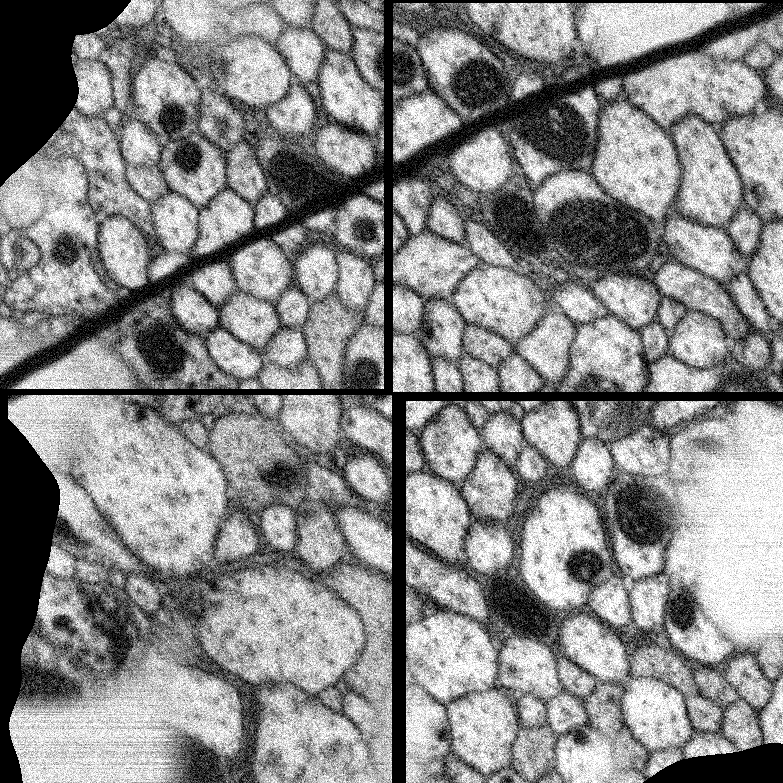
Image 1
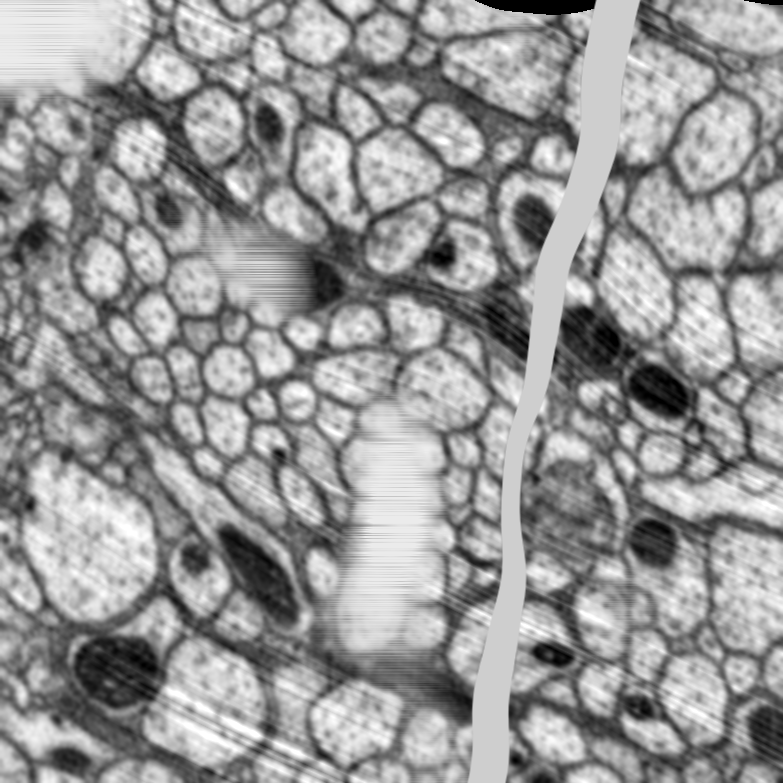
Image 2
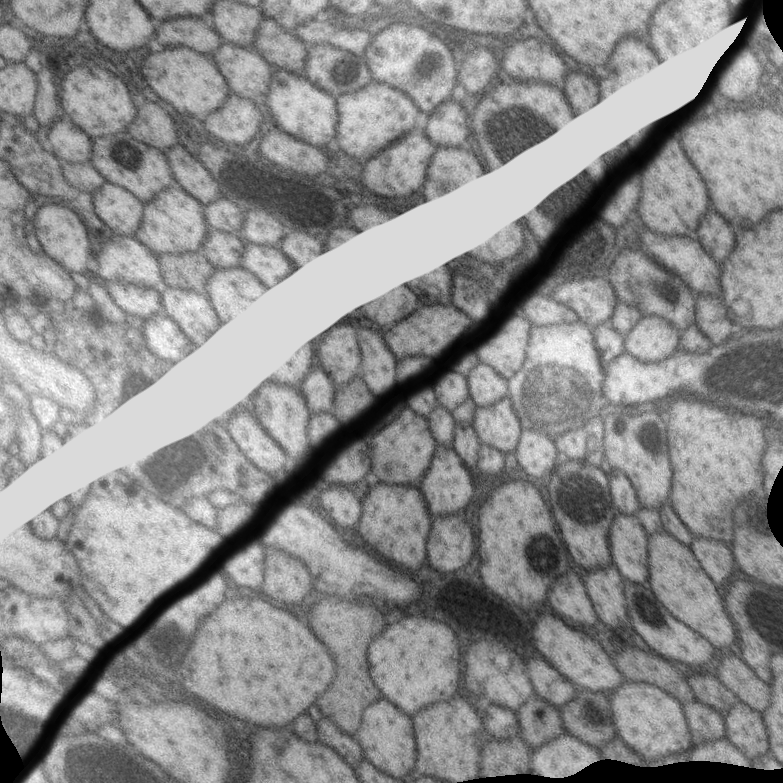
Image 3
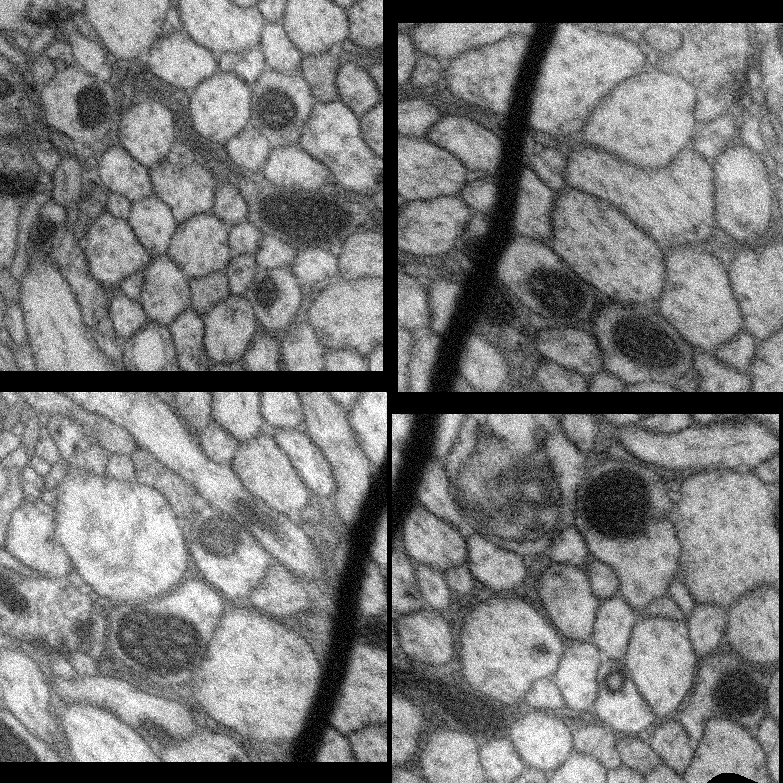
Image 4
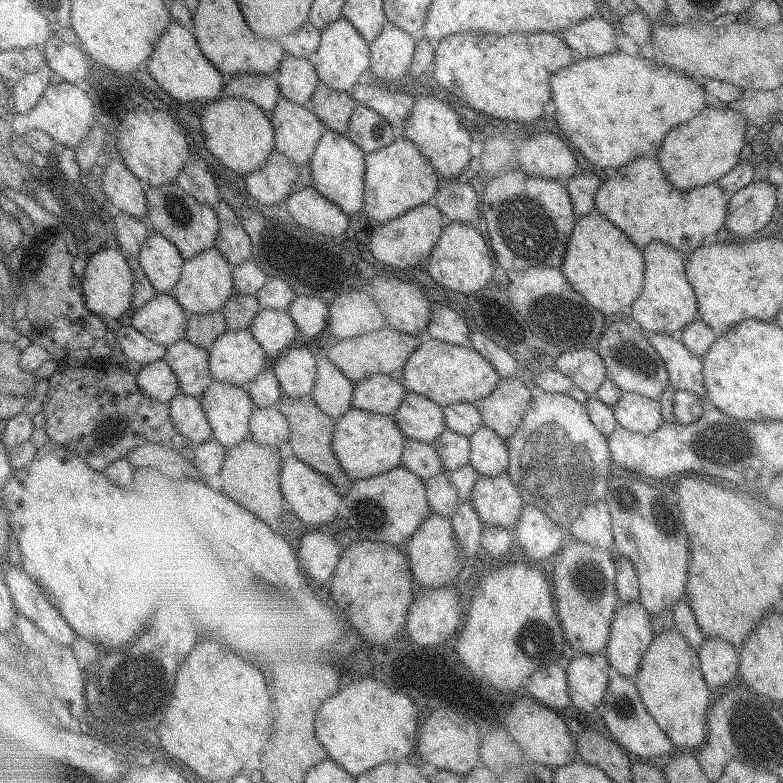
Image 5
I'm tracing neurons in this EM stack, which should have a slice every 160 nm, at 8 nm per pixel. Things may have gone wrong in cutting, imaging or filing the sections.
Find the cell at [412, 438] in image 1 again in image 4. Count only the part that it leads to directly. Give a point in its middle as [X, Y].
[310, 463]

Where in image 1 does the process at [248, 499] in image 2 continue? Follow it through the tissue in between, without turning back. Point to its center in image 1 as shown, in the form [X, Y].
[311, 411]

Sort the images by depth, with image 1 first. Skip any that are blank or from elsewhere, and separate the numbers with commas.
1, 3, 5, 2, 4

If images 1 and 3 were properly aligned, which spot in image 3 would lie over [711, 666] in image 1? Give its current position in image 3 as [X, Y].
[697, 660]

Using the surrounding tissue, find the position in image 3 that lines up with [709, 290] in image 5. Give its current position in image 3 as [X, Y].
[727, 188]

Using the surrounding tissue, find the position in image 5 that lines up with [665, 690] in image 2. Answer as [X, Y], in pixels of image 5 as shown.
[649, 694]

